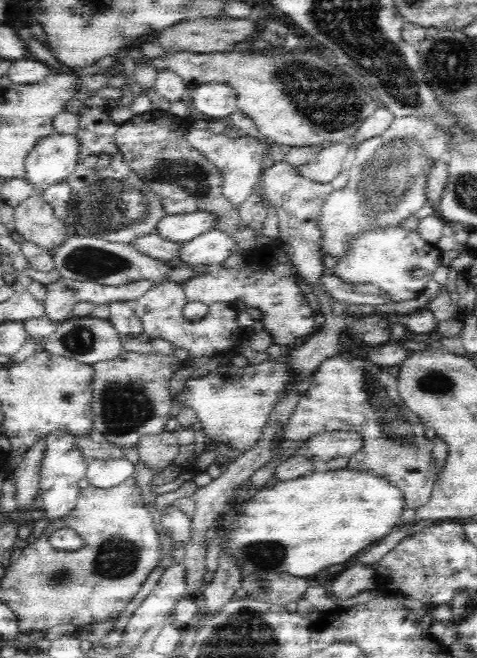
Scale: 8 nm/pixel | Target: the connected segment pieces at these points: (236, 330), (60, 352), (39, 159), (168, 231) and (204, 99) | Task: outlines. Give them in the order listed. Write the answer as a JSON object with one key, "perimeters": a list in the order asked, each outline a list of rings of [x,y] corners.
{"perimeters":[[[[176,281],[152,287],[144,296],[130,301],[134,312],[142,320],[143,330],[148,337],[170,342],[176,350],[188,352],[190,358],[220,357],[239,347],[242,330],[237,320],[238,310],[234,310],[234,306],[230,308],[226,303],[220,302],[211,304],[200,320],[187,320],[182,313],[186,303],[183,288]]],[[[68,317],[59,324],[56,333],[49,338],[38,340],[44,344],[44,350],[57,356],[64,356],[80,363],[94,365],[98,362],[116,358],[123,352],[121,335],[115,330],[110,320],[86,317]]],[[[50,132],[48,136],[38,139],[36,144],[30,149],[25,160],[25,178],[33,186],[35,192],[41,192],[42,189],[60,181],[66,181],[68,176],[74,172],[75,166],[79,160],[80,139],[72,132]]],[[[196,211],[190,214],[165,215],[156,226],[158,234],[166,240],[184,243],[216,229],[220,217],[212,211]]],[[[209,82],[198,85],[192,92],[191,101],[198,112],[213,120],[226,118],[238,109],[236,91],[226,83]]]]}

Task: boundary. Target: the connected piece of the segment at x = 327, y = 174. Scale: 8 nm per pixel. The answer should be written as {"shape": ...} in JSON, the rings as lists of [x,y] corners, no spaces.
{"shape":[[[348,141],[344,143],[331,144],[322,150],[304,166],[298,166],[302,176],[316,184],[330,184],[336,176],[340,176],[344,166],[344,158],[351,150]]]}

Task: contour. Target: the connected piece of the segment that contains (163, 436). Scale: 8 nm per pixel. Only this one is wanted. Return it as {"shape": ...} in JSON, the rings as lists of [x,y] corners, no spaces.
{"shape":[[[162,431],[160,434],[144,436],[138,442],[137,451],[140,461],[158,478],[166,468],[174,464],[179,452],[178,438],[174,433]]]}

